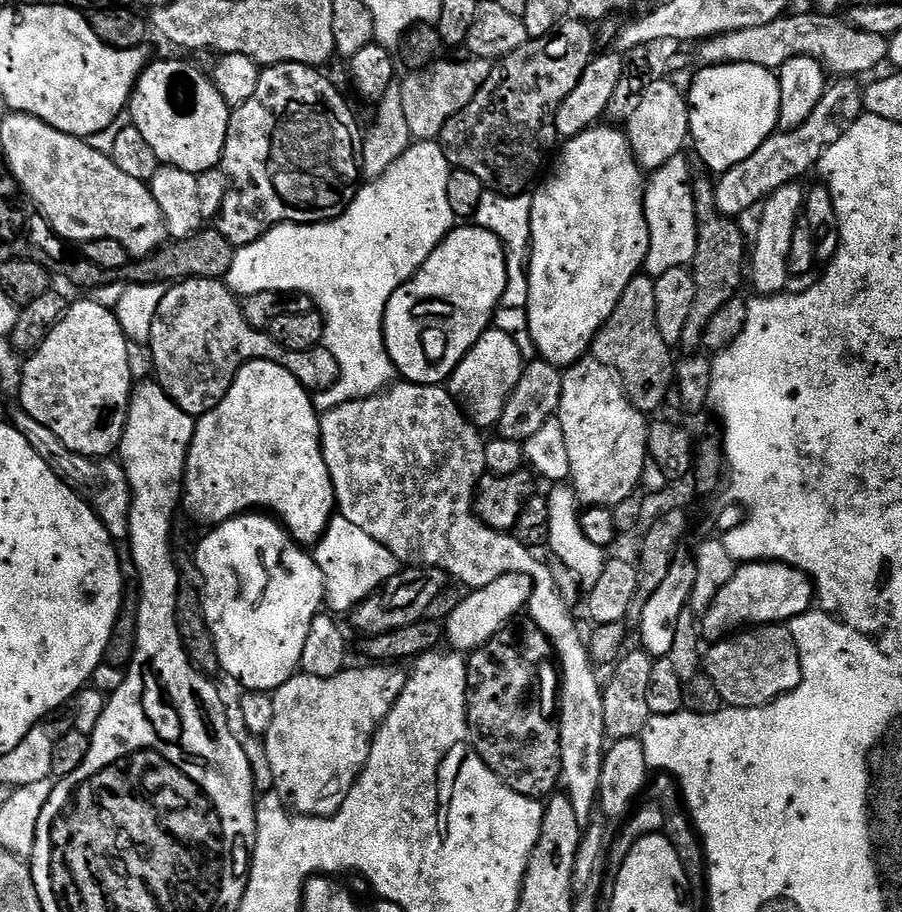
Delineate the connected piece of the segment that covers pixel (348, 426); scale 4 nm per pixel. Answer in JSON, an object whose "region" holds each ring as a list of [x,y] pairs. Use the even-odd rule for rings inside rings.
{"region":[[[396,382],[391,385],[387,390],[383,392],[377,392],[374,396],[367,396],[365,400],[351,400],[350,402],[346,402],[342,406],[338,406],[337,408],[329,408],[327,411],[323,413],[323,415],[320,416],[320,443],[323,445],[324,448],[324,458],[326,460],[326,466],[330,470],[330,478],[332,479],[332,485],[334,486],[334,494],[336,495],[336,507],[338,509],[339,515],[342,515],[346,518],[346,522],[354,522],[354,526],[359,526],[359,528],[365,532],[366,534],[370,534],[370,538],[374,538],[374,542],[382,542],[382,546],[386,546],[386,550],[390,550],[395,554],[397,561],[401,565],[404,566],[423,566],[426,568],[441,568],[442,571],[448,573],[449,577],[453,581],[461,580],[462,583],[465,584],[465,589],[468,590],[475,590],[477,588],[481,588],[482,586],[490,586],[490,582],[494,582],[498,578],[502,578],[503,576],[506,576],[508,574],[522,574],[523,576],[528,577],[529,580],[532,582],[532,592],[528,596],[528,604],[526,607],[527,615],[529,616],[531,623],[537,624],[539,628],[542,630],[542,634],[547,638],[549,644],[552,645],[552,650],[555,656],[555,659],[558,661],[558,676],[560,679],[560,676],[564,681],[559,681],[558,684],[558,692],[560,688],[560,716],[558,712],[558,723],[560,726],[560,761],[562,762],[562,770],[560,772],[560,779],[562,781],[562,788],[563,791],[568,795],[570,798],[570,806],[574,806],[574,814],[578,816],[578,822],[584,826],[589,823],[593,819],[592,816],[592,808],[594,812],[594,805],[597,803],[598,797],[600,795],[600,775],[602,774],[602,762],[604,761],[604,754],[606,751],[606,737],[604,734],[604,719],[602,718],[602,702],[604,701],[604,694],[602,691],[602,680],[599,680],[598,677],[595,676],[592,671],[594,671],[594,665],[592,663],[592,660],[588,656],[588,646],[585,640],[585,637],[582,635],[580,637],[580,632],[578,629],[576,629],[576,620],[574,617],[571,616],[570,613],[570,605],[567,604],[566,601],[563,600],[562,594],[559,593],[558,586],[555,585],[554,578],[552,577],[552,570],[550,569],[549,565],[547,563],[539,564],[538,561],[535,560],[533,549],[527,548],[526,546],[522,546],[519,544],[519,542],[516,540],[515,535],[506,533],[506,532],[499,532],[498,530],[494,530],[490,526],[486,526],[483,524],[483,522],[480,521],[480,519],[476,516],[476,513],[474,511],[474,497],[476,495],[476,485],[479,484],[481,476],[485,475],[486,469],[484,464],[484,445],[486,443],[485,437],[480,437],[481,433],[478,431],[475,424],[471,424],[468,420],[468,417],[464,415],[464,411],[456,405],[456,399],[452,397],[452,395],[449,394],[447,387],[444,386],[437,386],[435,384],[410,384],[407,382]]]}

